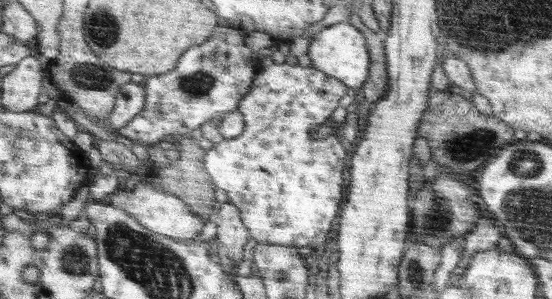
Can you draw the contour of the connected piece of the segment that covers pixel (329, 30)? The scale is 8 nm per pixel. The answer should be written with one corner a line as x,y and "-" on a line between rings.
341,22
323,28
310,42
308,57
312,60
312,66
322,70
322,73
329,74
345,82
354,90
360,87
369,77
369,69
372,67
372,56
369,53
368,42
364,41
364,36
357,28
349,22

